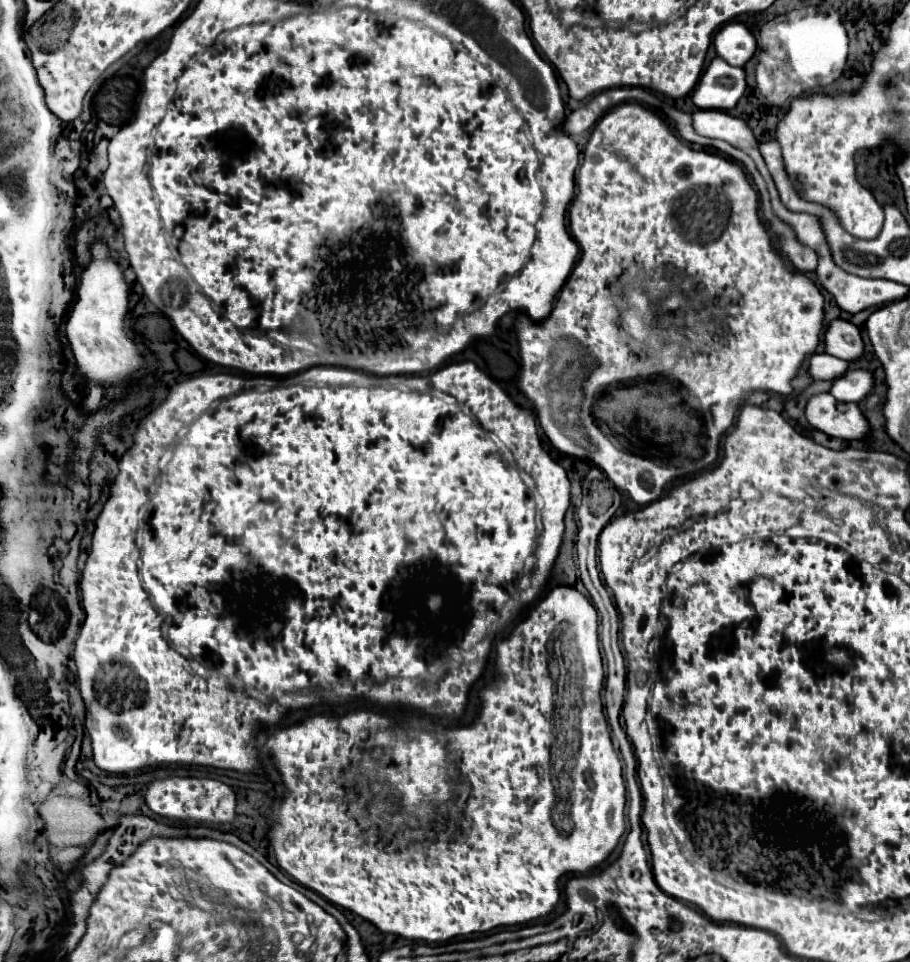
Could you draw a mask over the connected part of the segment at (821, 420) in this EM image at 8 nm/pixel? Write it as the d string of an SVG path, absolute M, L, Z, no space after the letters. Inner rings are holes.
M818 394L810 398L806 406L806 418L816 430L842 440L862 440L870 434L870 422L858 404L838 402L830 394Z

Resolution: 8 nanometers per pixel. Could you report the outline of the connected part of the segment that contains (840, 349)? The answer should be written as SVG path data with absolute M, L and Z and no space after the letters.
M834 320L826 332L826 352L848 362L860 358L864 342L858 326L848 320Z

